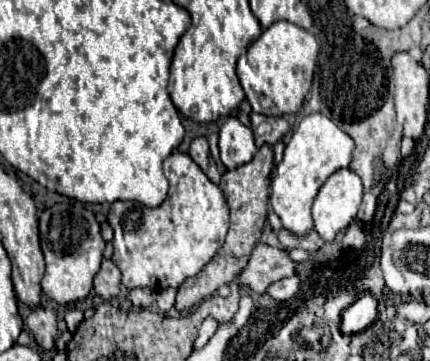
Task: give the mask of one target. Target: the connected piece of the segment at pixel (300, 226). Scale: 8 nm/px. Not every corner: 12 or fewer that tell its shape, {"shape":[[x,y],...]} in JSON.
{"shape":[[320,96],[270,185],[270,207],[296,237],[314,231],[310,205],[354,141]]}

